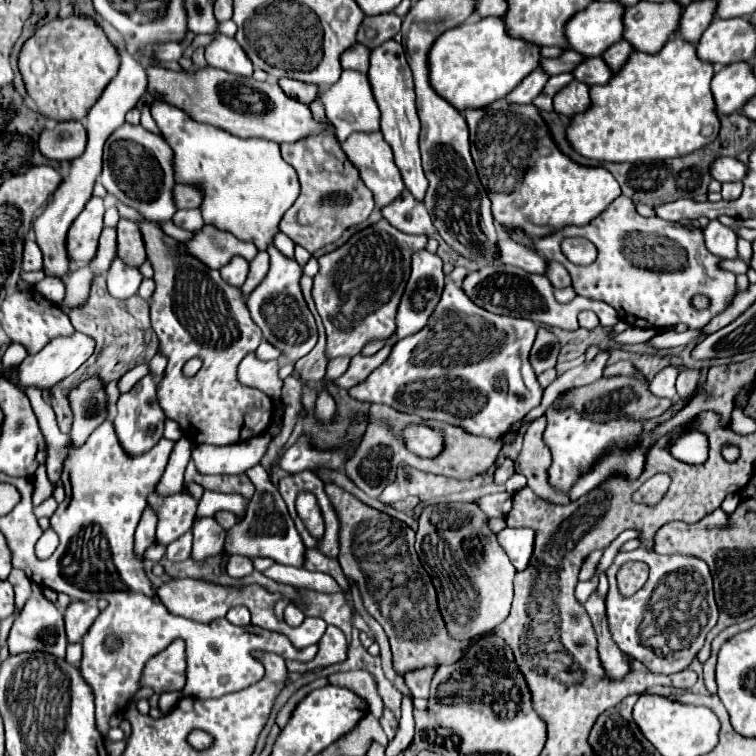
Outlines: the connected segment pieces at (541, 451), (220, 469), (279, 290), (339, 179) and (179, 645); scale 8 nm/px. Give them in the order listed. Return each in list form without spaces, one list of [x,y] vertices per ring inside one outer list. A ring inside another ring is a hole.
[[[545,415],[530,424],[522,452],[516,460],[516,472],[528,478],[528,488],[540,498],[550,498],[552,504],[566,505],[570,503],[568,494],[554,490],[548,482],[548,447],[542,440],[546,425]]]
[[[266,432],[236,446],[192,446],[192,460],[200,474],[244,474],[244,470],[260,464],[270,440],[272,436]]]
[[[276,246],[268,248],[270,254],[270,272],[262,280],[262,284],[248,296],[248,310],[256,326],[262,330],[264,340],[268,340],[272,346],[276,346],[286,360],[296,362],[302,356],[306,356],[318,342],[318,330],[314,316],[310,314],[308,306],[304,306],[302,290],[300,290],[300,278],[302,268],[296,260],[286,258],[276,250]]]
[[[324,132],[304,142],[282,144],[282,158],[296,170],[300,178],[302,192],[296,202],[288,208],[280,222],[280,230],[298,246],[306,248],[310,254],[326,244],[332,244],[342,236],[342,232],[354,224],[364,222],[374,210],[372,192],[360,180],[358,170],[344,158],[338,142],[332,134]]]
[[[174,640],[166,650],[148,660],[142,686],[154,688],[154,692],[182,690],[186,684],[186,648],[184,640]]]

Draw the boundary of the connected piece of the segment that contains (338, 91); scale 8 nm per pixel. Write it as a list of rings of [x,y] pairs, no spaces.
[[[344,70],[340,80],[334,86],[330,86],[326,92],[320,94],[320,100],[324,104],[328,120],[336,128],[338,140],[348,138],[348,134],[352,134],[352,132],[372,132],[372,130],[380,128],[380,110],[372,96],[368,76],[358,70]]]

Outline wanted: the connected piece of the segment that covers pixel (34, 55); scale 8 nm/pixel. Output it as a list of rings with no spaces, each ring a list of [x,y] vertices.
[[[74,14],[38,28],[36,34],[22,46],[18,64],[26,90],[36,102],[40,114],[66,122],[84,120],[88,116],[90,106],[116,76],[120,56],[94,16]]]

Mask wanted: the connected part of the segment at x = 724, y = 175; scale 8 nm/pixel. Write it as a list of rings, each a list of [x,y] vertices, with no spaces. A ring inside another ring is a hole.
[[[718,158],[712,164],[712,176],[718,182],[740,182],[748,174],[748,166],[738,158]]]

